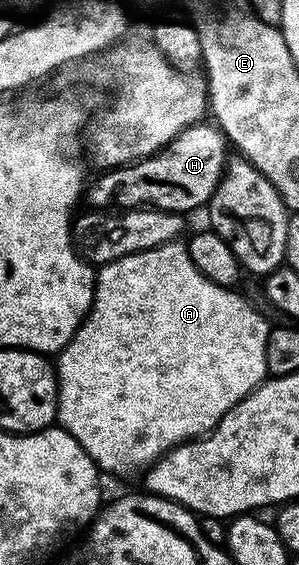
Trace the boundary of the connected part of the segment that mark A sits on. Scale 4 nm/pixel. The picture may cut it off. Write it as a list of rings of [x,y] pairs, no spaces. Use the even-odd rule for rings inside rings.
[[[184,242],[163,244],[157,248],[123,256],[114,262],[103,265],[96,272],[96,292],[92,295],[92,308],[88,311],[84,323],[81,324],[75,336],[58,354],[54,367],[56,369],[56,389],[58,390],[56,420],[59,427],[65,428],[72,435],[74,442],[78,442],[78,446],[82,446],[84,453],[96,463],[97,469],[101,473],[113,472],[116,476],[124,476],[127,472],[138,471],[137,473],[139,473],[141,470],[151,468],[171,448],[177,448],[180,444],[186,444],[190,440],[203,437],[211,432],[217,422],[238,401],[246,399],[255,388],[264,383],[268,376],[266,346],[268,345],[270,324],[267,324],[238,293],[239,291],[223,288],[210,282],[210,278],[206,278],[200,273],[198,266],[194,266],[194,262],[190,258],[187,243]]]

